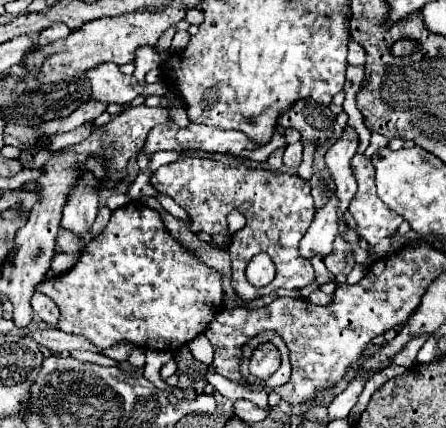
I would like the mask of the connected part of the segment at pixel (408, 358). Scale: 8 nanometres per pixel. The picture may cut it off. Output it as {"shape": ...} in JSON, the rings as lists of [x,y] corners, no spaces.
{"shape":[[[427,335],[410,339],[408,345],[406,345],[406,347],[392,359],[392,363],[404,363],[404,367],[412,367],[412,365],[416,363],[416,353],[418,353],[418,349],[426,343],[427,339]]]}

